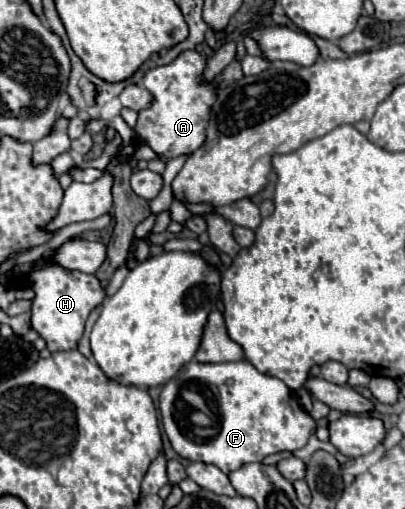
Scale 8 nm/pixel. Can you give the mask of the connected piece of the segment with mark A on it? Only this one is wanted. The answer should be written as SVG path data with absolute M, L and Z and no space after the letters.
M185 51L173 63L155 67L145 75L143 85L153 93L153 103L149 109L139 111L135 133L143 137L157 155L163 155L167 159L173 159L177 155L191 155L205 141L209 109L215 101L215 87L223 89L243 77L239 61L233 61L211 85L205 85L201 83L203 69L205 57L197 51Z

